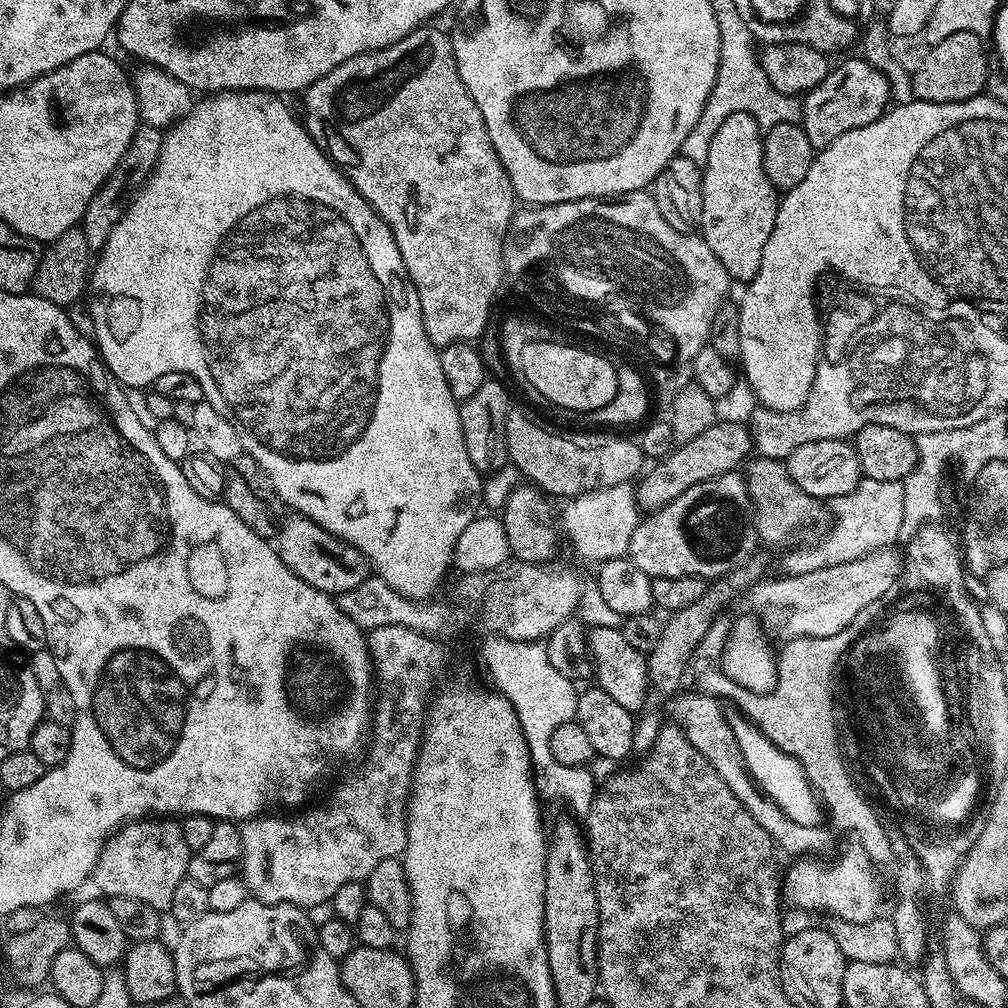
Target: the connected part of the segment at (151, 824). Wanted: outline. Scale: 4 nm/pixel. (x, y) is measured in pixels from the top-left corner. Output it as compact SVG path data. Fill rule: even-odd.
M141 818L116 829L109 836L91 879L94 884L96 880L105 897L134 898L146 902L146 906L167 910L170 898L174 896L174 886L187 877L189 855L180 824L175 819Z

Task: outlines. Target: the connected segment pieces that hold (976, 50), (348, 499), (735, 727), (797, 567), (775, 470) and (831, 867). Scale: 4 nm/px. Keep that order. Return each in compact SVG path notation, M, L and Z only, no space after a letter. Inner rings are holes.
M959 32L950 34L950 38L942 38L942 42L923 53L921 65L911 73L911 95L917 100L925 100L931 104L957 104L981 95L990 75L984 47L985 41L969 32Z
M217 92L205 95L197 99L187 112L187 115L176 121L164 132L164 141L160 157L156 163L156 169L152 175L143 181L140 193L133 204L129 203L124 210L124 216L110 230L110 238L106 238L103 248L99 249L98 259L90 273L90 292L96 295L90 300L96 331L95 345L107 366L109 372L120 381L125 389L147 389L155 385L162 374L170 374L170 370L182 370L184 374L190 374L198 378L198 382L204 391L204 400L214 405L228 420L235 421L242 429L240 434L240 447L258 466L264 471L265 481L273 492L280 497L285 505L292 507L293 513L309 516L316 524L320 524L327 532L334 534L345 544L352 544L360 553L368 559L371 571L385 580L398 594L410 597L411 600L423 601L431 597L432 592L444 580L448 568L453 563L455 543L462 530L469 526L470 522L478 516L476 507L480 504L480 480L482 473L476 469L474 462L470 462L470 454L466 454L466 442L462 438L462 426L460 425L460 409L458 402L450 394L450 386L446 386L446 374L442 374L442 362L440 353L430 342L426 334L426 326L422 322L422 306L412 285L404 271L402 254L394 242L394 234L388 229L388 224L368 205L356 192L356 187L348 181L341 169L332 163L327 151L317 141L313 140L308 129L299 119L292 117L292 112L283 104L279 95L270 92Z
M727 707L724 717L728 727L733 731L734 738L737 739L738 748L742 752L747 770L761 791L767 793L791 821L811 828L819 827L824 820L824 808L798 760L794 759L792 755L786 754L780 747L774 746L761 733L759 727L738 708Z
M861 478L850 494L837 496L830 504L831 520L824 541L817 548L788 552L781 558L783 571L788 574L822 570L826 566L853 564L858 558L878 548L895 545L901 539L903 520L903 486L901 481L878 482ZM832 528L832 529L831 529Z
M756 458L747 465L747 468L748 496L752 500L752 518L756 525L756 539L761 545L788 544L803 528L829 523L829 509L821 501L806 494L806 490L802 490L802 486L798 486L798 482L790 478L787 463L783 459Z
M857 842L850 843L849 848L840 852L837 860L823 864L820 858L796 858L791 861L788 873L782 876L782 896L796 908L804 912L829 912L829 917L844 920L848 924L865 924L877 919L880 912L880 880L876 877L877 869L871 858L864 852L863 847Z

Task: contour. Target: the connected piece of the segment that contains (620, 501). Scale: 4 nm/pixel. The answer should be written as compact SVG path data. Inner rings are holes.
M631 483L627 484L619 484L618 486L606 486L602 490L594 490L593 492L587 492L586 494L582 494L581 496L571 497L567 501L568 504L564 508L564 528L562 524L562 532L568 535L568 540L572 543L572 548L577 552L578 555L581 556L582 559L585 560L588 564L593 564L593 566L599 566L604 563L606 560L618 560L624 557L627 557L628 547L630 546L630 538L634 534L634 530L636 529L636 525L640 523L642 519L641 509L638 507L636 502L636 490L635 487Z

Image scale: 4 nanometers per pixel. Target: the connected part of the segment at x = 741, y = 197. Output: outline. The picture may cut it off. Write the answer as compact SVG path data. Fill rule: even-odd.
M745 112L732 113L710 138L710 150L702 165L702 218L704 241L714 250L718 262L733 280L753 280L762 266L762 250L776 225L778 192L763 170L763 142L760 124Z

